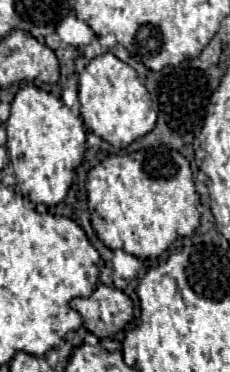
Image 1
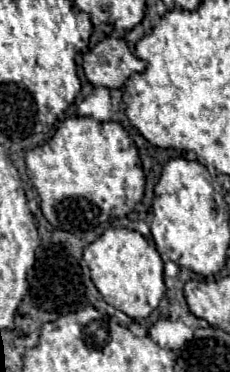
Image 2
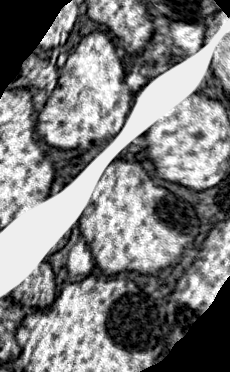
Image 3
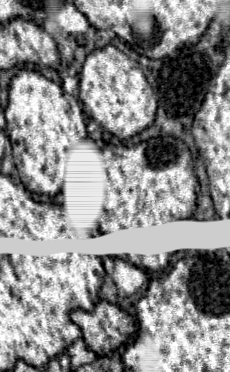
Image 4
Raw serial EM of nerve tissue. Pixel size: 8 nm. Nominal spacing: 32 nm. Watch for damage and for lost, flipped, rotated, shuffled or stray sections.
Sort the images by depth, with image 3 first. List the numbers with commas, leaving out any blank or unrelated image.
3, 4, 1, 2

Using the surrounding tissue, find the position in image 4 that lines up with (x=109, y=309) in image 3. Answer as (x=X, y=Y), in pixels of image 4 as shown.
(x=191, y=293)

